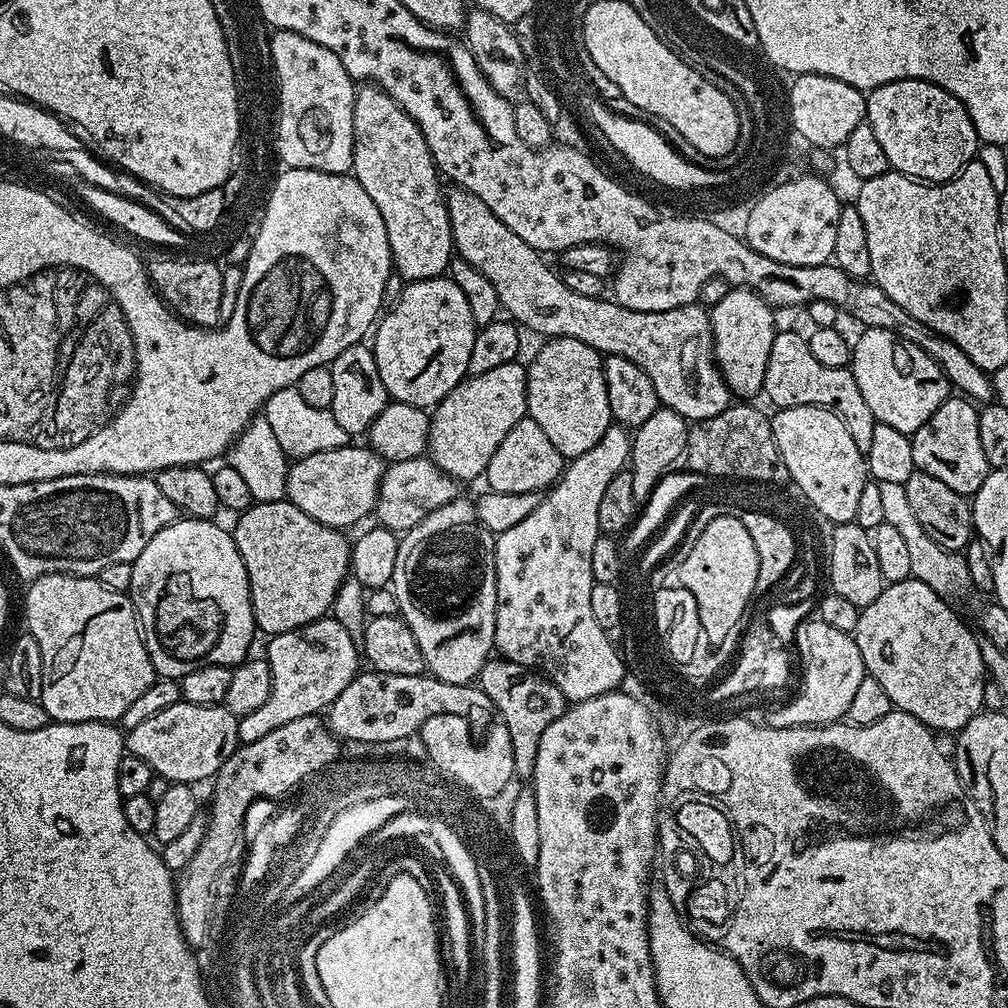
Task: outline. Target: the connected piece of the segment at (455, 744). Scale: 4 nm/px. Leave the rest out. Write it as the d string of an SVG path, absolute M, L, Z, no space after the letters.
M438 714L428 718L418 733L418 739L428 760L436 760L444 770L450 770L464 782L468 782L480 794L494 794L508 778L510 764L514 762L513 742L509 731L501 724L488 728L482 748L478 752L470 744L470 724L463 715Z

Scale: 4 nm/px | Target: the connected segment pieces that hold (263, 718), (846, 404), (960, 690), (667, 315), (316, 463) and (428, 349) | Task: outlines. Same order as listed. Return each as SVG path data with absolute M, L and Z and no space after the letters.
M333 618L315 620L301 628L273 636L267 642L266 659L272 675L270 698L266 698L266 703L254 710L254 714L237 719L236 739L240 744L258 742L258 738L278 730L278 726L286 726L286 722L294 722L294 718L323 713L362 668L357 641L352 640Z
M777 331L770 346L770 358L766 362L762 392L763 395L768 395L770 403L776 404L777 409L818 406L830 410L835 416L842 418L842 426L846 426L850 438L854 438L854 446L858 446L858 450L865 454L870 450L877 422L874 414L870 414L870 406L866 406L866 398L862 398L862 390L858 390L858 382L854 382L851 367L822 366L822 362L817 362L814 354L810 354L810 346L803 335Z
M913 578L888 584L882 594L870 602L870 606L860 609L854 635L862 654L865 673L873 676L884 687L893 709L918 718L937 733L956 734L981 711L986 671L977 633L960 621L959 614L947 602L943 595L936 593L925 582Z
M453 187L447 193L448 217L452 227L452 243L457 257L470 266L482 270L486 278L494 284L494 290L498 290L500 307L515 323L522 327L529 327L545 338L565 336L566 338L578 338L578 342L586 342L596 352L605 357L621 356L630 358L634 366L642 366L654 382L654 390L658 394L661 405L674 410L684 420L695 422L714 418L714 414L722 414L733 403L734 393L724 383L720 369L716 367L716 361L712 354L712 317L707 307L699 303L683 304L681 308L667 308L661 312L643 312L642 310L630 310L617 304L615 299L601 298L578 294L566 286L563 275L548 268L543 255L535 252L506 222L502 222L474 194L467 192L465 188Z
M363 447L322 450L295 461L288 470L286 499L298 506L302 514L310 514L310 518L331 528L348 530L363 516L371 517L380 496L380 480L384 477L386 464L371 447Z
M447 275L405 283L399 300L379 317L374 328L376 341L370 344L382 386L389 397L398 404L409 404L425 410L435 408L442 398L446 398L446 394L450 394L450 390L454 390L454 386L458 386L468 376L470 350L474 346L477 331L470 306L466 303L466 294L462 294L460 287Z

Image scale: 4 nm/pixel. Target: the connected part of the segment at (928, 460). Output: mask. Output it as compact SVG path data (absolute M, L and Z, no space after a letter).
M949 398L920 429L911 433L914 462L917 469L926 474L934 474L950 490L971 497L982 486L990 471L986 454L982 454L982 442L978 439L977 405L967 398Z

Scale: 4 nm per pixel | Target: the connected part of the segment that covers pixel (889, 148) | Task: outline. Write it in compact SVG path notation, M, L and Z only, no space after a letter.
M899 80L867 93L866 123L874 130L891 171L932 184L952 180L978 156L978 137L970 114L954 94L925 80Z

